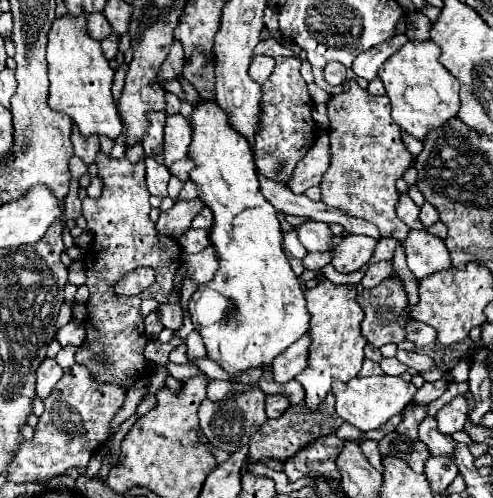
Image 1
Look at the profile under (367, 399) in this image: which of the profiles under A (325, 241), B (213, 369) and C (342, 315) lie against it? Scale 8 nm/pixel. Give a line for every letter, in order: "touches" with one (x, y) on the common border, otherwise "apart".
A: apart
B: apart
C: touches (342, 381)

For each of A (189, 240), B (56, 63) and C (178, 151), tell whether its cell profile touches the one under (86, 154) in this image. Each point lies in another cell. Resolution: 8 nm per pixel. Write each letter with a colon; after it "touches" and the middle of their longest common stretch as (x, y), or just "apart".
A: apart
B: touches (81, 133)
C: apart

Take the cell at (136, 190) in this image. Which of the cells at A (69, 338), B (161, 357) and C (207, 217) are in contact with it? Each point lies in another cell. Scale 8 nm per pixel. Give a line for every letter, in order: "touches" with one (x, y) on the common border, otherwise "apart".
A: touches (84, 329)
B: touches (144, 353)
C: apart

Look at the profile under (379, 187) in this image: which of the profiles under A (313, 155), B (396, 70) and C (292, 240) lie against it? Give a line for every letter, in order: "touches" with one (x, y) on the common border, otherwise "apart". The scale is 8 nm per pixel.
A: touches (329, 157)
B: touches (391, 114)
C: apart

